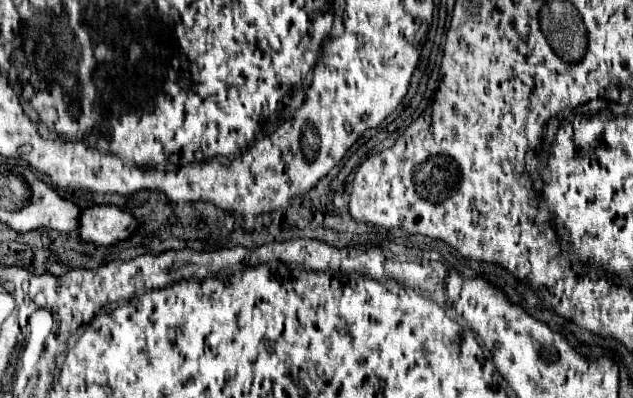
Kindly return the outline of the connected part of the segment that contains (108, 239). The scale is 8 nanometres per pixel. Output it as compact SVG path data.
M111 205L87 207L81 211L77 237L83 243L115 245L127 239L137 229L137 221L127 213Z

